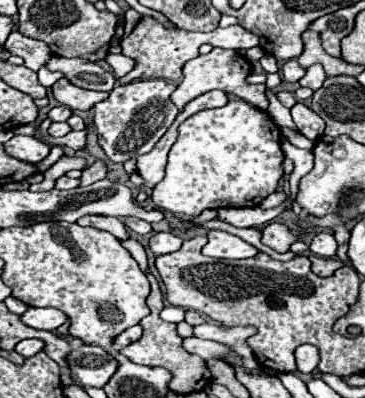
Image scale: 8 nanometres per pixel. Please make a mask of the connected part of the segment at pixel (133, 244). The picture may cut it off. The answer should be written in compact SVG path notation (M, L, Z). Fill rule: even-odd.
M122 239L120 243L124 243L124 247L132 253L132 257L140 263L140 267L142 267L142 271L146 271L148 269L148 263L146 263L146 251L144 251L144 247L136 241L136 239Z

